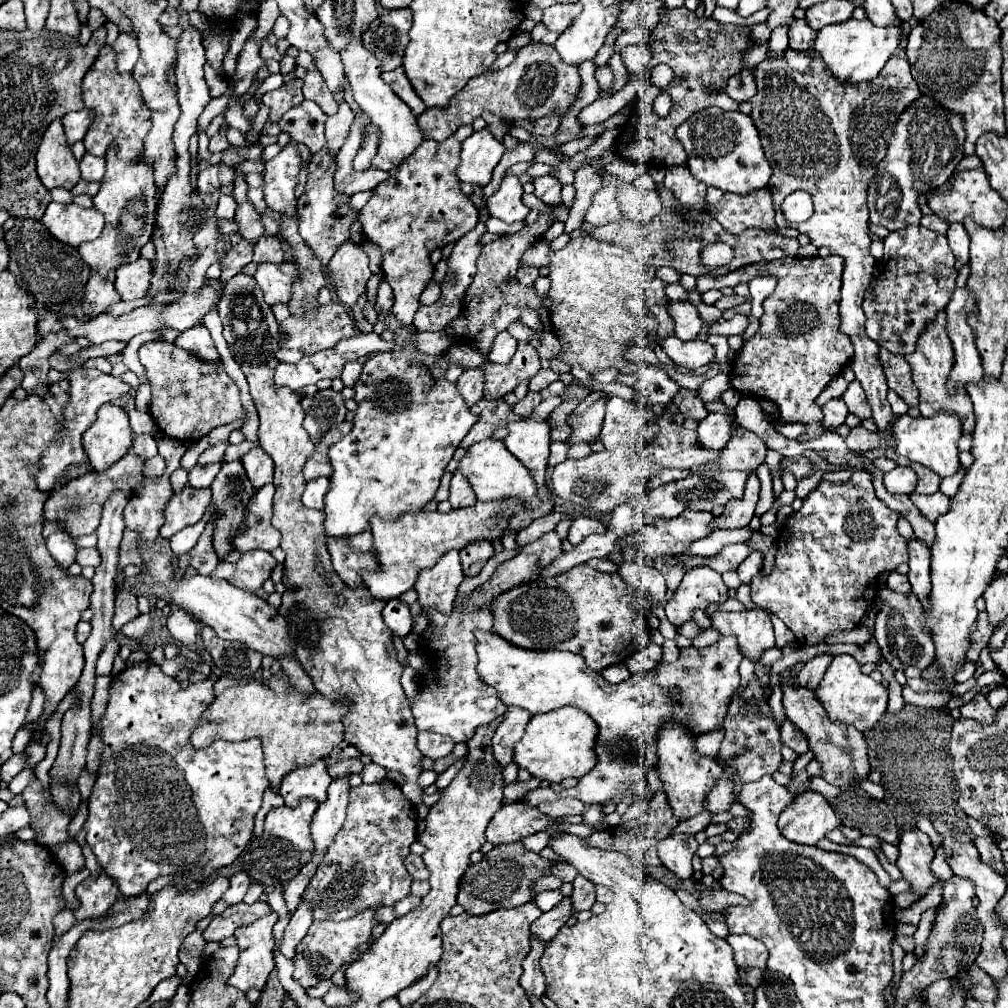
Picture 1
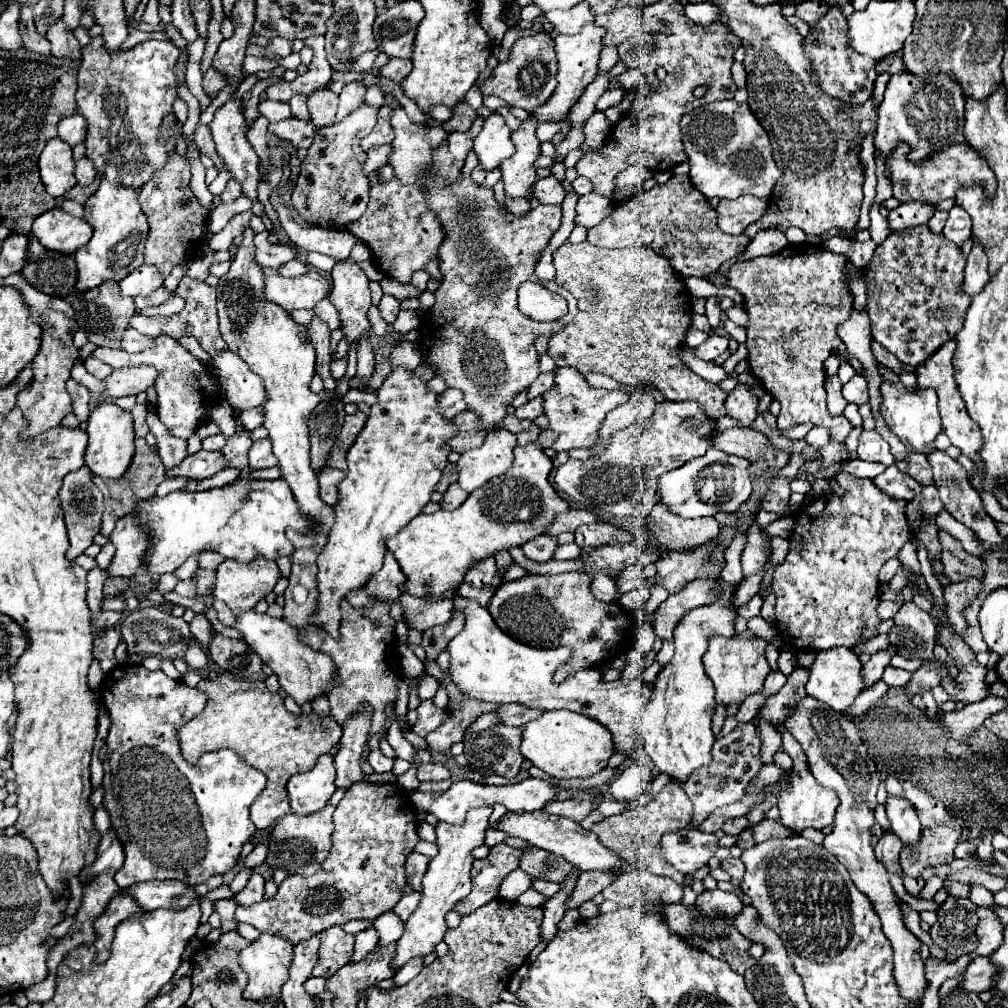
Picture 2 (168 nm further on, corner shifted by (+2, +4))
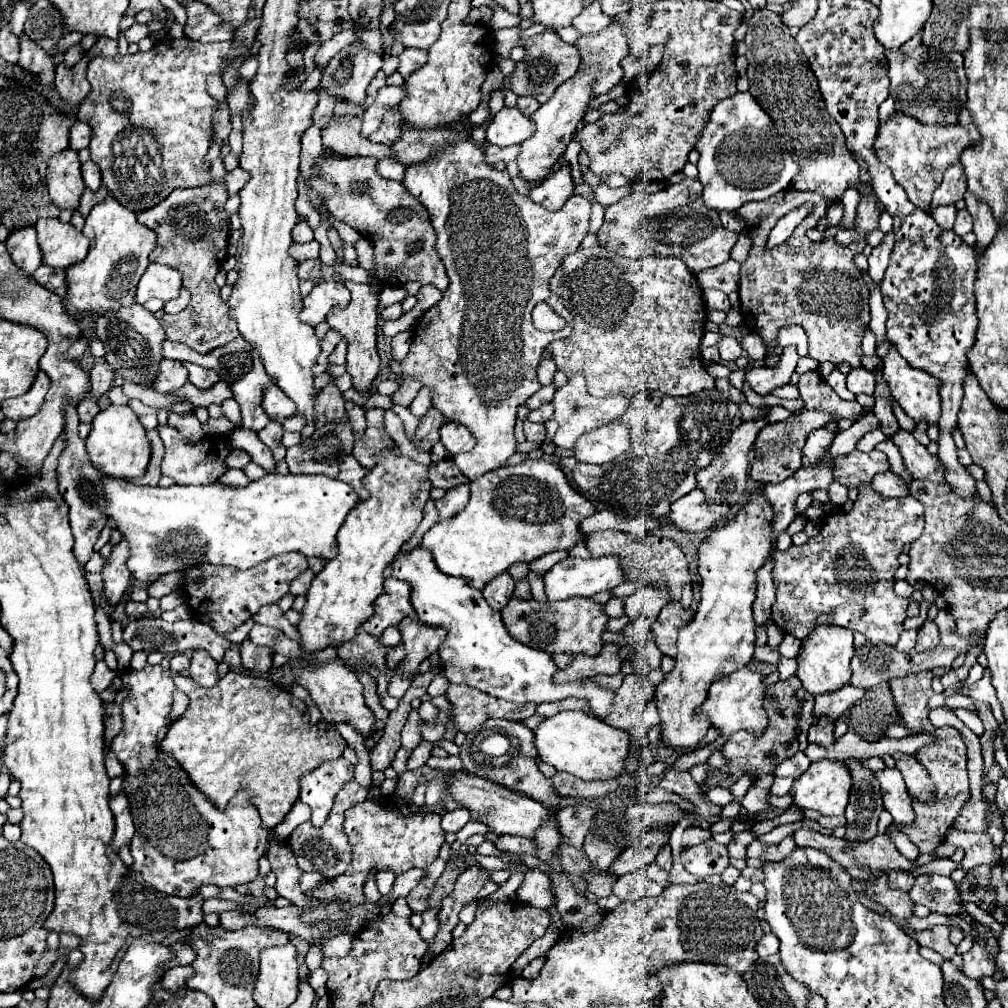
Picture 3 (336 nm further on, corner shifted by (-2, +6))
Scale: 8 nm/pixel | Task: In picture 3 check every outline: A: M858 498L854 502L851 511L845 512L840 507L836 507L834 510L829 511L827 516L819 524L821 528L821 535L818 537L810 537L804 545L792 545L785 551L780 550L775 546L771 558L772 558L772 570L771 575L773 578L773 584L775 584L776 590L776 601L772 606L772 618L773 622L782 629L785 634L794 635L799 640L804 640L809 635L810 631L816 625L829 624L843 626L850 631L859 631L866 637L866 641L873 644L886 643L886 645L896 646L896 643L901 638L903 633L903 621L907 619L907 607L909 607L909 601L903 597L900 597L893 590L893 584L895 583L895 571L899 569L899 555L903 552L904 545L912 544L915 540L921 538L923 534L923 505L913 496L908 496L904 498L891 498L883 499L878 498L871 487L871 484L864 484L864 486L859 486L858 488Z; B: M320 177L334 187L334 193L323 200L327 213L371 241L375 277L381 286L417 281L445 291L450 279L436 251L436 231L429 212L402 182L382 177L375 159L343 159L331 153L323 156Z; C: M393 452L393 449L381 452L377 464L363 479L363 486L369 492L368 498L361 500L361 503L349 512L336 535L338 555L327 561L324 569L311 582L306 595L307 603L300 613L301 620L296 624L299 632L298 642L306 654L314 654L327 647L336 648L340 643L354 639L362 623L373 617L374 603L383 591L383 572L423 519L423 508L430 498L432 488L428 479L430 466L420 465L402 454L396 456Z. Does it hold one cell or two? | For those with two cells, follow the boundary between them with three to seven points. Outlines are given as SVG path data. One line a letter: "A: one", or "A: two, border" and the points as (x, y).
A: one
B: one
C: one

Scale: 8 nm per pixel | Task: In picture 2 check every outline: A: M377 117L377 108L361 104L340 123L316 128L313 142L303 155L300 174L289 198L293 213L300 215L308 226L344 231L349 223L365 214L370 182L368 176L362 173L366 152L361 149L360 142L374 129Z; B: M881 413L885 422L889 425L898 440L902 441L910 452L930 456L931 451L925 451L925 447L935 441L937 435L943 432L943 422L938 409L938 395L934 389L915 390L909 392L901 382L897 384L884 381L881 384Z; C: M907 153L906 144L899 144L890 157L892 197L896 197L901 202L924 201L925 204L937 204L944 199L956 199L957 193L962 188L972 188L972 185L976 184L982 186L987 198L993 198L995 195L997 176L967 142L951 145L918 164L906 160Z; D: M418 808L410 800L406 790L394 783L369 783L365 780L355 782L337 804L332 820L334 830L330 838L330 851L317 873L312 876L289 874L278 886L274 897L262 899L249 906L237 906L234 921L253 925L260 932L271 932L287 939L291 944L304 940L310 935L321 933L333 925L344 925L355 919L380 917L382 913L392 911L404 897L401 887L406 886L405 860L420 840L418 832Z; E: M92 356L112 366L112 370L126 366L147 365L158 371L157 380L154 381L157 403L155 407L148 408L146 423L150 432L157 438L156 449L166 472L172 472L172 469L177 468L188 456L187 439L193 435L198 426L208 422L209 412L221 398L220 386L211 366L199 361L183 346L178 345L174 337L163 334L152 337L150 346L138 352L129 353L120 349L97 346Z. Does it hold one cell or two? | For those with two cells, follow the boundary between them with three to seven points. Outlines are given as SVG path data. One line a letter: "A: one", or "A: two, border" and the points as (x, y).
A: one
B: one
C: one
D: one
E: two, border (155, 407), (155, 412), (160, 422), (173, 435), (186, 440)

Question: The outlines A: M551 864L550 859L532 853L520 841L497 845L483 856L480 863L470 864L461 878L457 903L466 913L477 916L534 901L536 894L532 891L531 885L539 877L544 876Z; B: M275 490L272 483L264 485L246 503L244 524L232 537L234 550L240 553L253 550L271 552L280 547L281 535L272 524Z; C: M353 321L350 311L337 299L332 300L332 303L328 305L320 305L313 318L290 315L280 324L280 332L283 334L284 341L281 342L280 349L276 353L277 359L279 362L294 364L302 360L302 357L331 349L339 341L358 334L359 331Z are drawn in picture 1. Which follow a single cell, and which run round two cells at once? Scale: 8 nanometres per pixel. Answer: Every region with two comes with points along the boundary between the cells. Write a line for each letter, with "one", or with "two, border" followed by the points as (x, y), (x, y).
A: one
B: one
C: one

